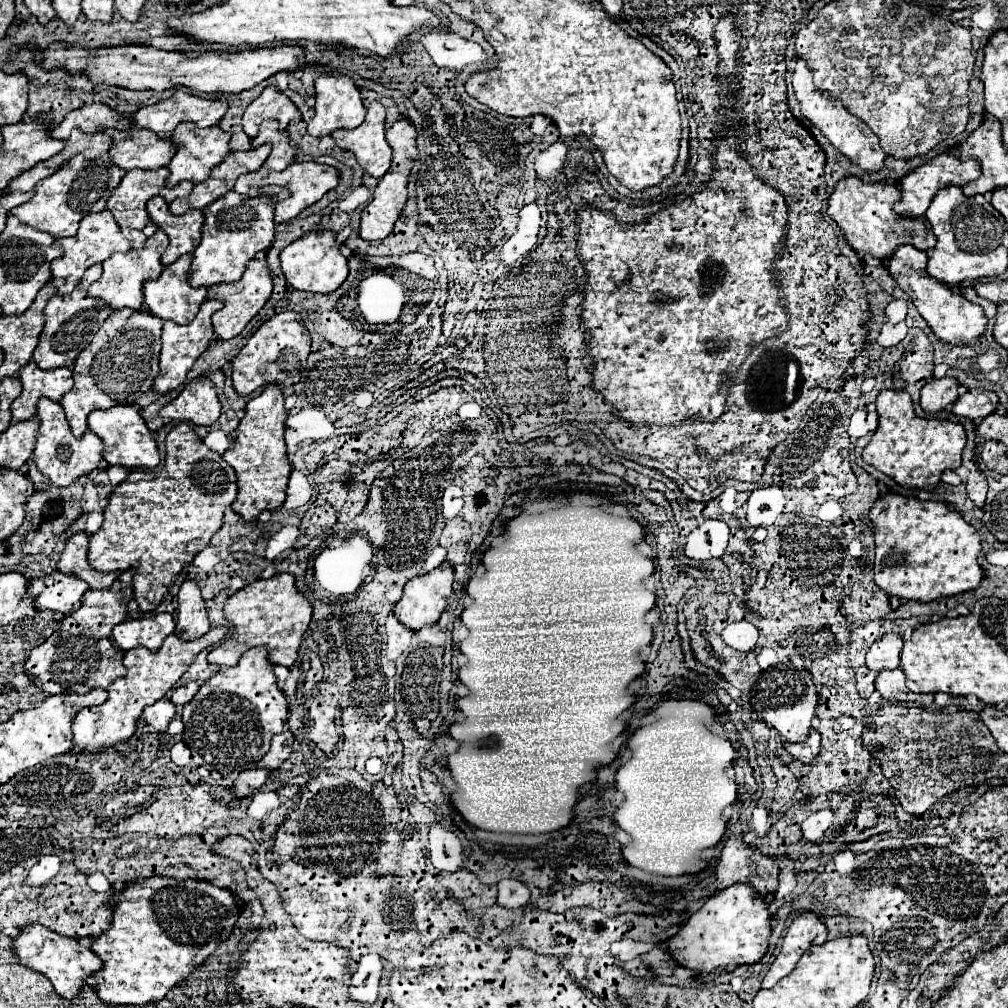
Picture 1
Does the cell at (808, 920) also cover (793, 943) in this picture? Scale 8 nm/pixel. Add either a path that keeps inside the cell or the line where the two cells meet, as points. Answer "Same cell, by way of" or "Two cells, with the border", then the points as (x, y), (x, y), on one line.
Same cell, by way of (802, 941)

